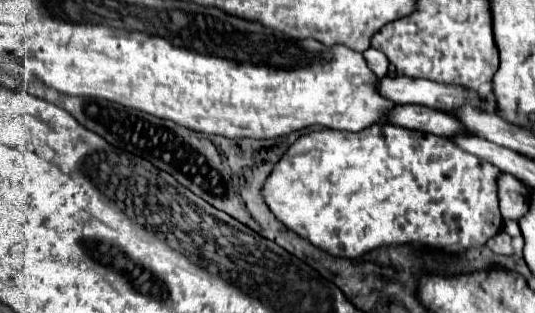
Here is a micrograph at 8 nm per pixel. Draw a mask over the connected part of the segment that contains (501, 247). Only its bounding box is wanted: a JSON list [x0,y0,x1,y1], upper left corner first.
[487,232,513,256]

